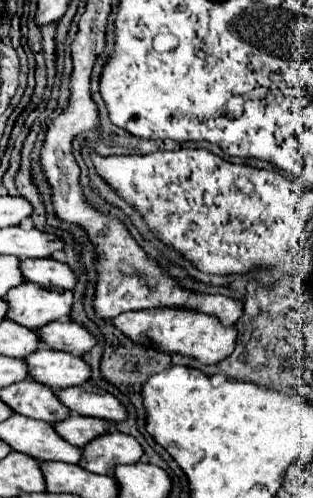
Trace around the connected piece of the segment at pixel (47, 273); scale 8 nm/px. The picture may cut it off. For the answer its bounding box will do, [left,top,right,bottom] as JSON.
[22,257,76,289]

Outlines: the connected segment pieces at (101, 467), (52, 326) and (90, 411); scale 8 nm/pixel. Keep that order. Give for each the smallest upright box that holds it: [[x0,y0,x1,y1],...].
[[82,429,142,475],[36,321,96,357],[58,383,126,423]]

